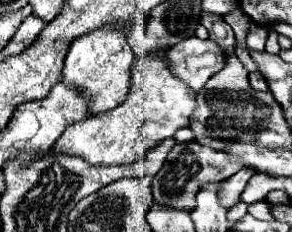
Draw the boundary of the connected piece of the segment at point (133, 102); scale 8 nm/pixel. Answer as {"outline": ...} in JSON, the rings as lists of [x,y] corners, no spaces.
{"outline":[[[167,47],[157,49],[147,55],[143,65],[135,65],[131,91],[125,103],[67,127],[55,143],[55,151],[81,155],[93,165],[125,165],[135,163],[157,141],[173,137],[177,129],[187,127],[191,123],[191,113],[195,111],[195,91],[173,75],[167,61],[167,51]]]}

